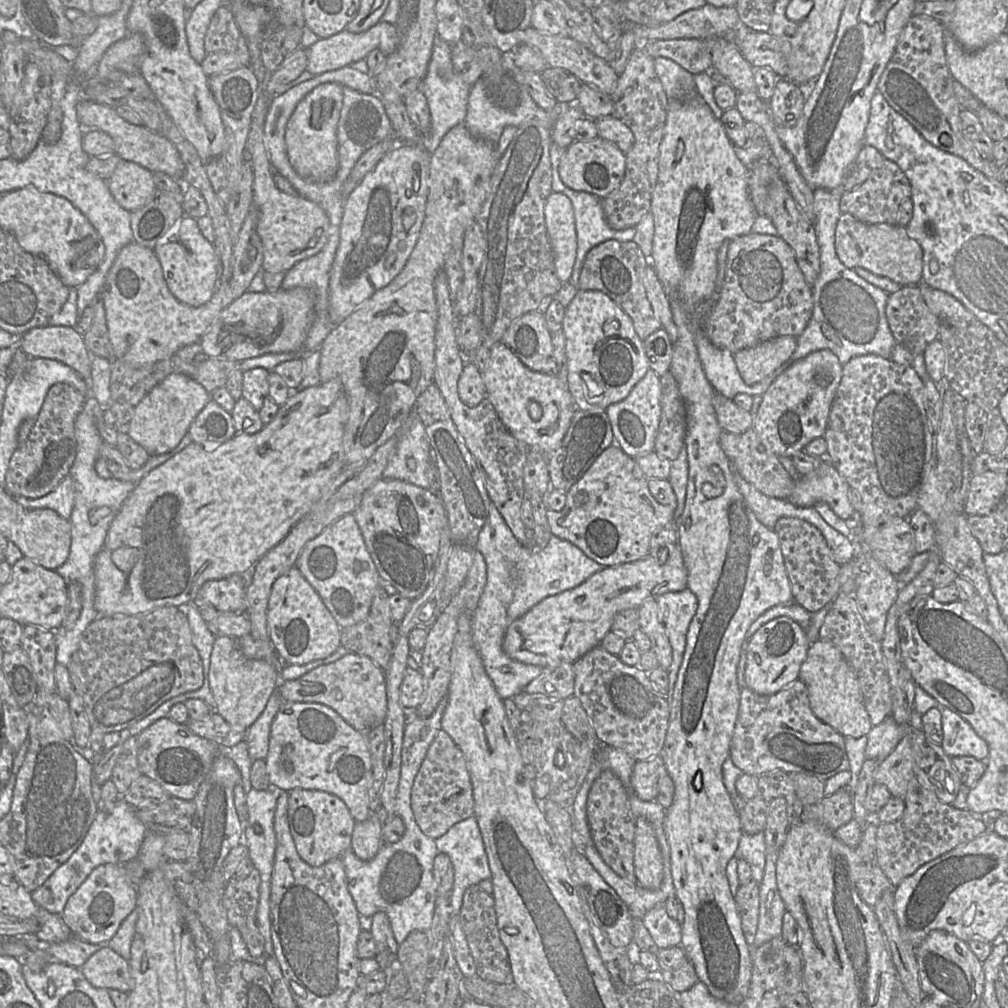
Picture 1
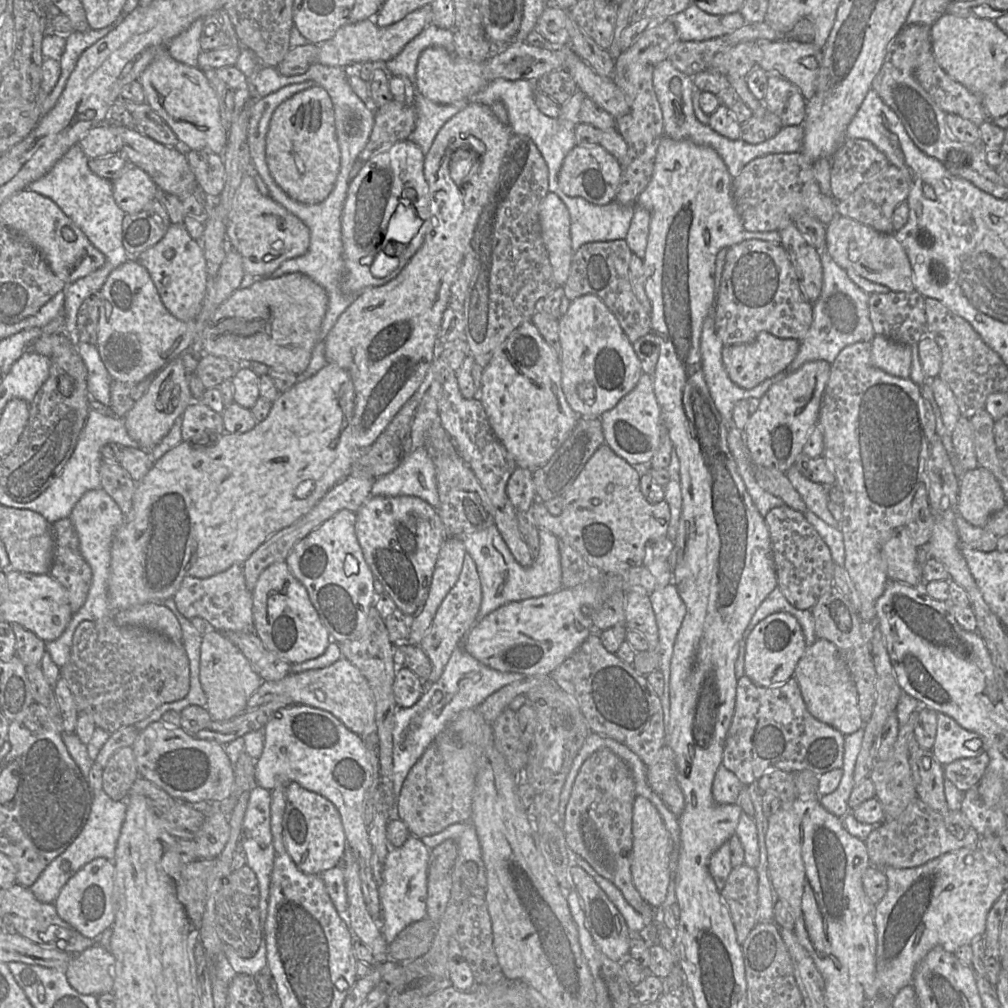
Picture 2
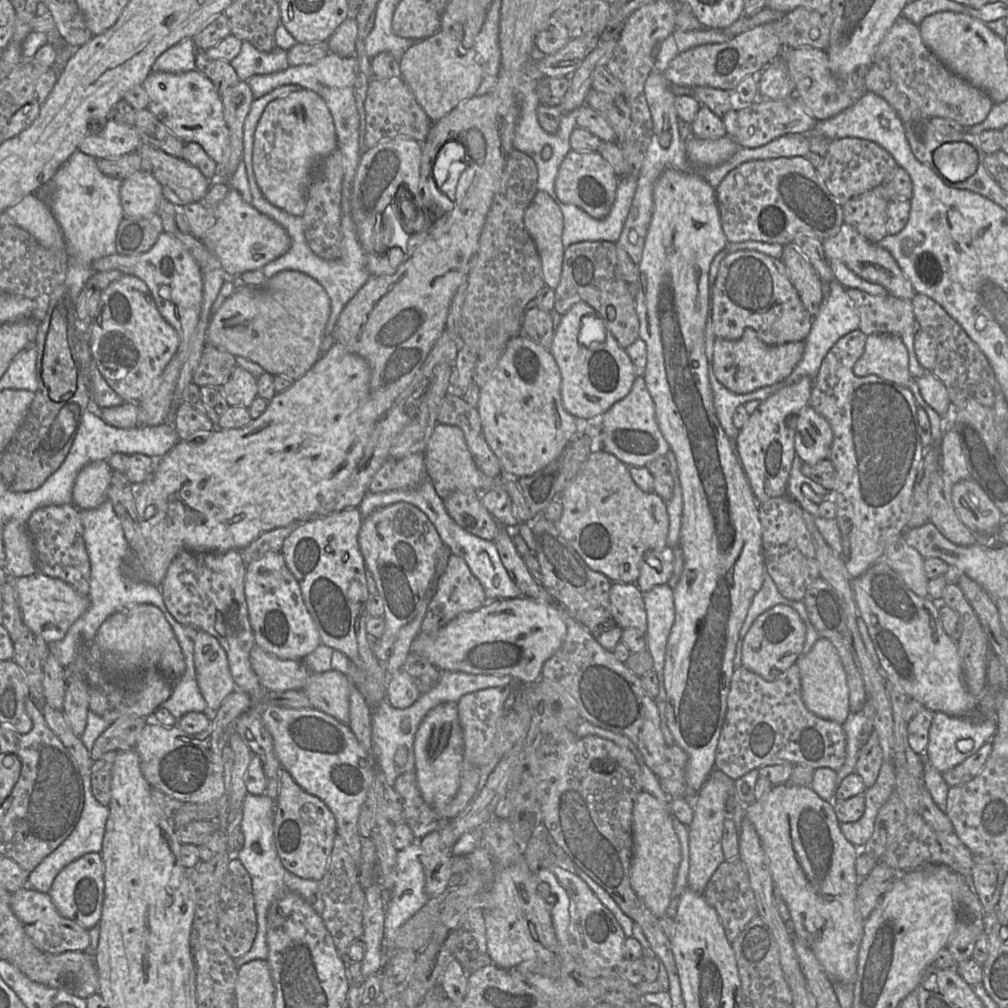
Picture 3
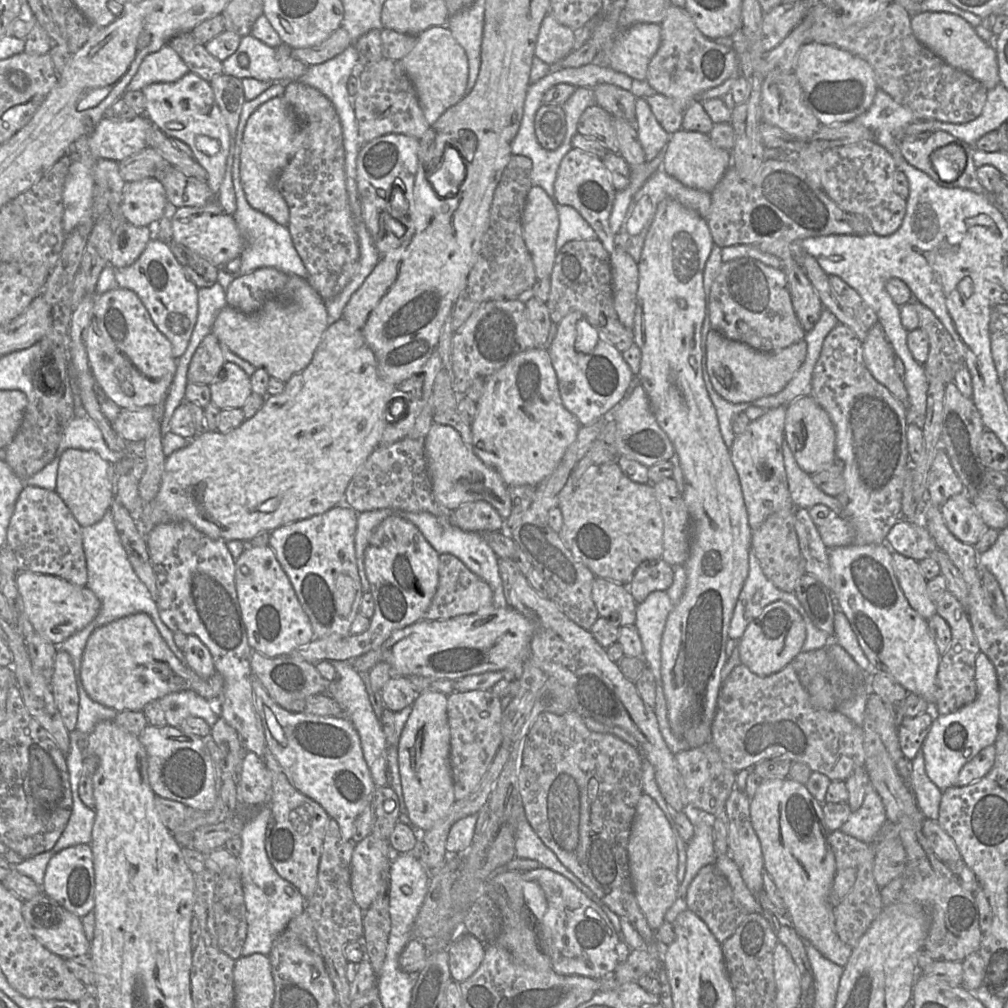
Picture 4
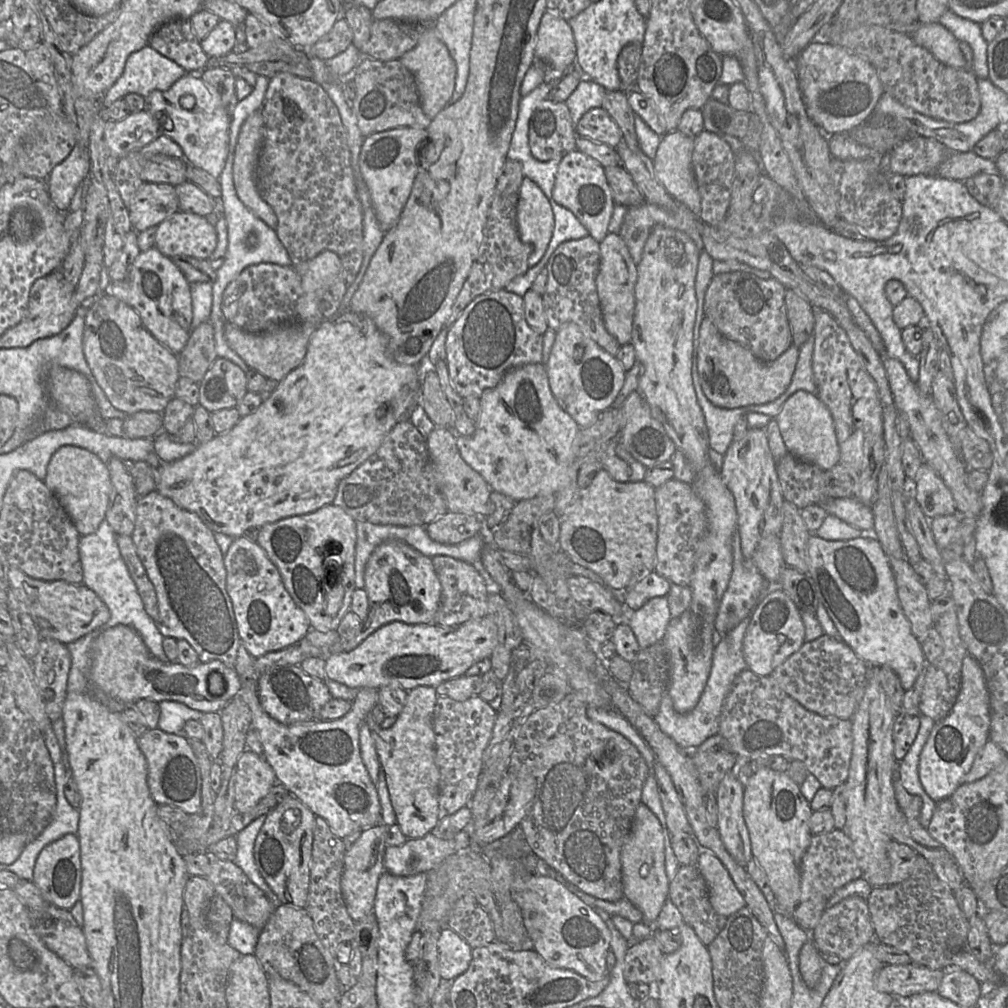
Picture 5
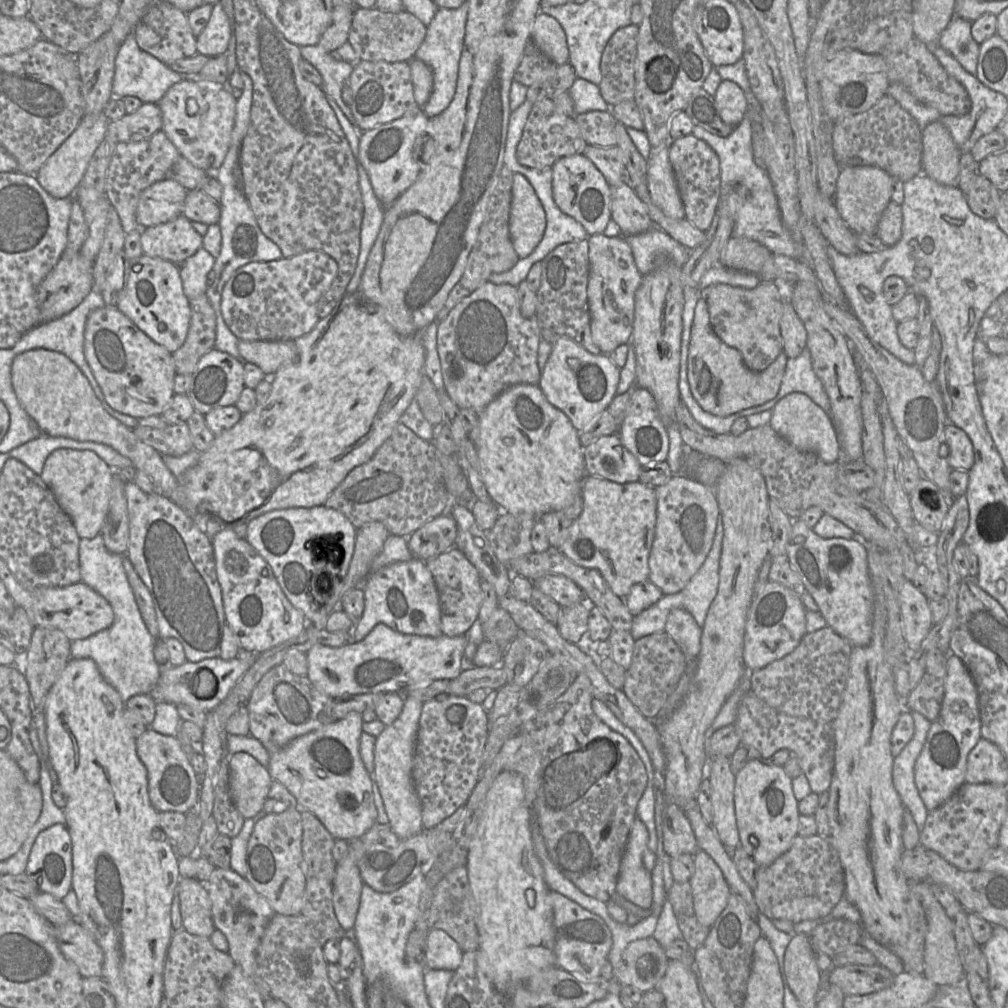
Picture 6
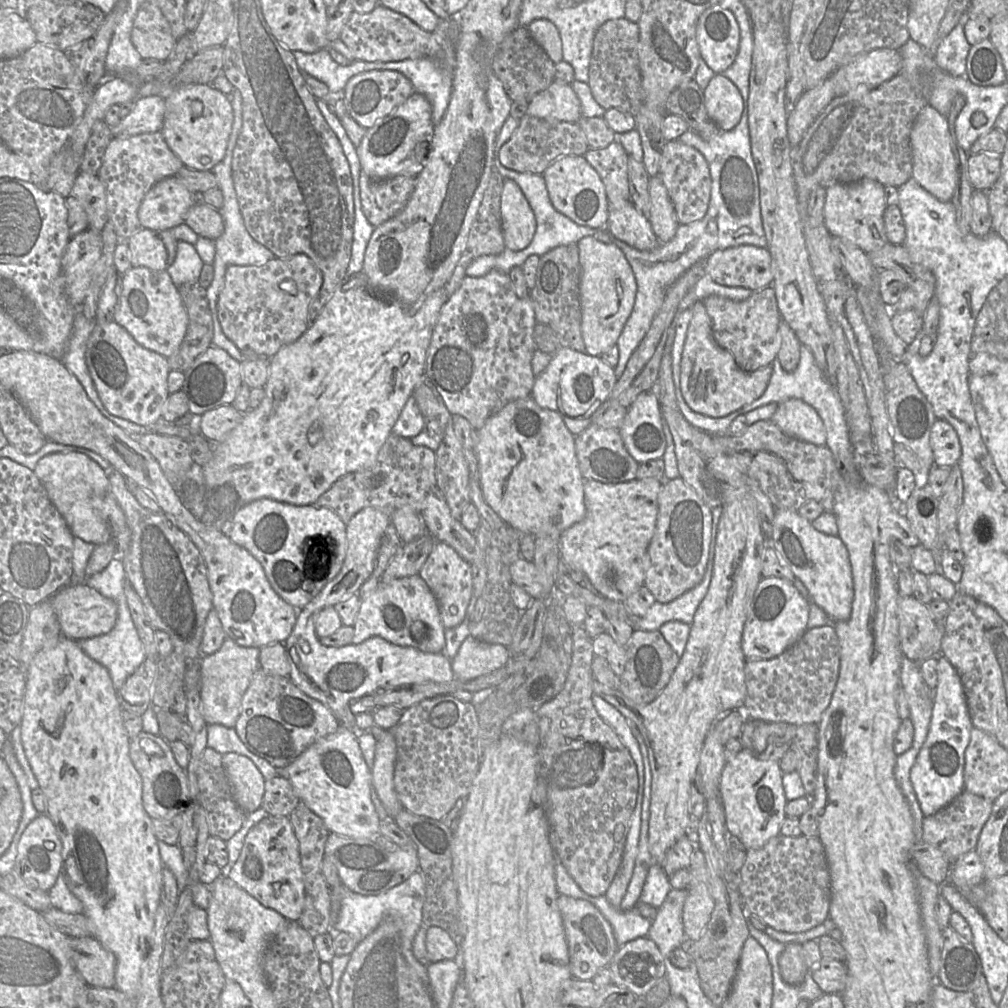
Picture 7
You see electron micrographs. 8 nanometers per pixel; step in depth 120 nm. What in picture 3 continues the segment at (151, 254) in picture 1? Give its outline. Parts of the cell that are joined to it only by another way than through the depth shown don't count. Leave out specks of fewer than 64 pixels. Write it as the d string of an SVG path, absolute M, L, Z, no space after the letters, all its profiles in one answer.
M123 274L102 291L97 314L90 322L90 349L103 378L124 401L138 403L150 392L177 352L178 346L177 332L160 314L153 295L143 280Z

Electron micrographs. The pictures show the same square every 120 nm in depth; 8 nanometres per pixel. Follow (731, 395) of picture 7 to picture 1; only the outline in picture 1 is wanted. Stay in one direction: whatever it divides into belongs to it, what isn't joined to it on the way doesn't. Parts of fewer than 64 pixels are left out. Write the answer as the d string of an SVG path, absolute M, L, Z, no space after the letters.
M777 336L733 354L737 370L747 385L762 381L785 363L797 346L794 336Z

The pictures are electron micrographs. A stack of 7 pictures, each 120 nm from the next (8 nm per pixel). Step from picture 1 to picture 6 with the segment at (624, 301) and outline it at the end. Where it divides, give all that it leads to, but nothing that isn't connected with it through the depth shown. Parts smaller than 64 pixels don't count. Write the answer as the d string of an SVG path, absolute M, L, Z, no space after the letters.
M587 238L563 243L541 260L542 274L538 290L535 318L541 328L546 328L558 337L567 337L593 355L602 354L593 342L590 331L590 313L587 301L589 257Z

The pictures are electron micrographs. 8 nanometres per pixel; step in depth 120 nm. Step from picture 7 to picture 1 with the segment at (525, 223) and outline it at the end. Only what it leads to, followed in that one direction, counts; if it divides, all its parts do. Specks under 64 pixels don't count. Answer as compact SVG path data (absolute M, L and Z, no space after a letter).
M552 192L545 204L544 217L556 275L562 283L569 282L577 253L574 210L570 199L562 193Z

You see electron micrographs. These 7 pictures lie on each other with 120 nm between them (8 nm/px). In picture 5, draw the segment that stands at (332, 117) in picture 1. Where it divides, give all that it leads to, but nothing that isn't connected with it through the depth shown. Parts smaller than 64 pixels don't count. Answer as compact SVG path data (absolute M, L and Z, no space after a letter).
M261 110L253 112L241 126L233 164L235 189L242 203L269 227L276 230L278 219L259 194L256 168L263 145L264 118Z

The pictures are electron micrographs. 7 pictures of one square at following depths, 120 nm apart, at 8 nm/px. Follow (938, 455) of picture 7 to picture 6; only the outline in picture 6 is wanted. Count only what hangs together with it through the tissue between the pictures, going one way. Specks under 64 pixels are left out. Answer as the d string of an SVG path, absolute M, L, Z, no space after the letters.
M948 423L944 428L944 443L949 447L947 461L952 469L969 471L974 464L974 449L966 432Z

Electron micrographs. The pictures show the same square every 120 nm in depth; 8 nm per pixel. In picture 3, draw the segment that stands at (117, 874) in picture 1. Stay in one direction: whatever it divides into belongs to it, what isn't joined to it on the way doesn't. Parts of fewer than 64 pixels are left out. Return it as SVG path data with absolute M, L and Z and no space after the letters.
M88 853L64 867L55 877L48 893L59 914L86 930L97 925L104 899L104 863L100 853Z

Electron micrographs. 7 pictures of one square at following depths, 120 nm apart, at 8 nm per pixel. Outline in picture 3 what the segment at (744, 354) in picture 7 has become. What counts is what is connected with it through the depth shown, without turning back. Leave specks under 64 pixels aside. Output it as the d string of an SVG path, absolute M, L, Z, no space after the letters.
M754 250L727 253L722 259L711 290L711 318L713 333L718 338L738 340L747 328L751 328L767 345L804 342L813 321L790 281L782 259Z

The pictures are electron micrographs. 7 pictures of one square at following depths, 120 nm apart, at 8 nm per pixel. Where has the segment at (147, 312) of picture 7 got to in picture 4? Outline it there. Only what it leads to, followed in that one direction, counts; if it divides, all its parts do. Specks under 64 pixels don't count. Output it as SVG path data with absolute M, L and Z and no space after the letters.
M153 238L149 241L142 255L130 266L115 269L117 286L135 292L159 331L170 341L173 356L178 359L185 353L191 339L198 318L198 290L199 288L188 277L182 265L173 255L165 242Z

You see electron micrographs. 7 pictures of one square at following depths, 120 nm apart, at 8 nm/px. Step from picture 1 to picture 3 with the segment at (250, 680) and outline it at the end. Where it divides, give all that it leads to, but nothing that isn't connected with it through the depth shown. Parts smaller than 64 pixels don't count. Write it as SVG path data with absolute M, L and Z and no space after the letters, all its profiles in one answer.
M199 630L194 640L194 662L197 683L210 711L216 712L225 698L236 690L228 658L219 641L209 633Z

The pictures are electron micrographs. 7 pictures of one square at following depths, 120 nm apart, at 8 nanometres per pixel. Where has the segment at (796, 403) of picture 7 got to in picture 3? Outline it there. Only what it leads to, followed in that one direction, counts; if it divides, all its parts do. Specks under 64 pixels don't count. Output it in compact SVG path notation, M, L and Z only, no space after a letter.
M812 406L804 407L797 416L794 447L796 456L806 464L828 459L833 432L828 421Z

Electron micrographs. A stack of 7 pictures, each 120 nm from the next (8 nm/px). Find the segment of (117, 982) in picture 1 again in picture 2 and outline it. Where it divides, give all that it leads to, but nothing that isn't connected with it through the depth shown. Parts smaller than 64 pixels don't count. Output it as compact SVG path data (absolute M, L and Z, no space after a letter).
M99 945L73 955L65 975L67 981L83 995L100 996L112 992L114 985L113 954Z

